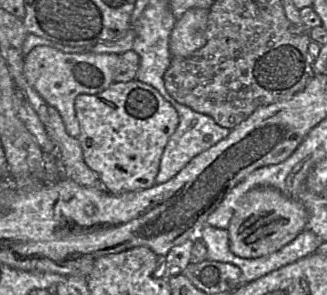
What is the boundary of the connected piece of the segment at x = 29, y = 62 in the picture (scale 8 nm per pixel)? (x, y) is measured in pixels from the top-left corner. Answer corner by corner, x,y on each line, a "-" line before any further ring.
37,46
23,57
23,75
31,88
58,111
69,135
77,139
80,128
74,107
76,97
107,89
113,83
118,61
119,55
113,53
63,53
51,47

